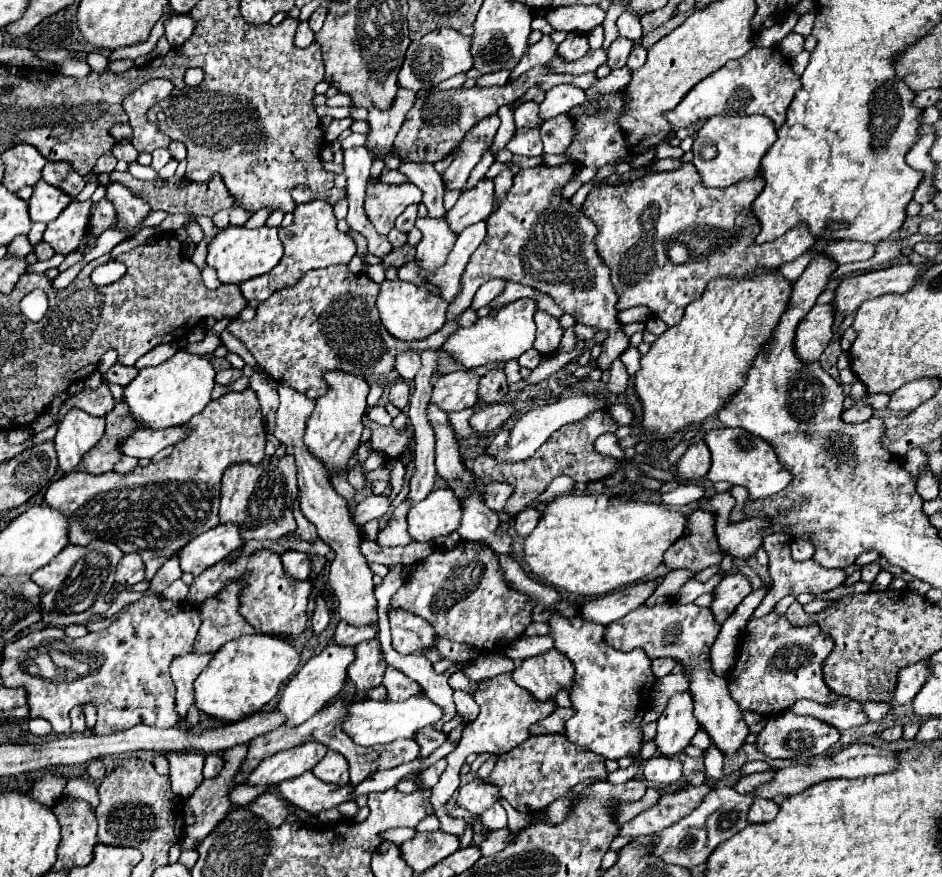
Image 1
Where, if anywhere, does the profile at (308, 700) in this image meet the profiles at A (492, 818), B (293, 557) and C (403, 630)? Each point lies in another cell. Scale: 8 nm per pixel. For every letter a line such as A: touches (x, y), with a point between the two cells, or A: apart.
A: apart
B: apart
C: apart

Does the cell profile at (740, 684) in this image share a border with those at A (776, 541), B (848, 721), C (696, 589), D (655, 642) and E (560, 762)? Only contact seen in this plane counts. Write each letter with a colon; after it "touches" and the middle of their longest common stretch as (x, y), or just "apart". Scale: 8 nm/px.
A: touches (761, 616)
B: touches (811, 700)
C: apart
D: touches (732, 697)
E: apart

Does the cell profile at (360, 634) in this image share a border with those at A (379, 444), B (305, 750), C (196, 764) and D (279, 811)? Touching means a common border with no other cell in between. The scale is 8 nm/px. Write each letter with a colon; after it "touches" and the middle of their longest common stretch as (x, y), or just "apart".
A: apart
B: apart
C: apart
D: apart

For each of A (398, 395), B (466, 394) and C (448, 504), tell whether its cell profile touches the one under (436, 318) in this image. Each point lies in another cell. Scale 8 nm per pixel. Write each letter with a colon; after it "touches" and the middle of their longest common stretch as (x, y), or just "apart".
A: apart
B: apart
C: apart

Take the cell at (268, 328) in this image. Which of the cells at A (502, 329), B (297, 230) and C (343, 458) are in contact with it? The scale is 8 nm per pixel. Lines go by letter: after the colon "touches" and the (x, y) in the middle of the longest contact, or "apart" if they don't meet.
A: touches (456, 330)
B: touches (301, 278)
C: touches (342, 372)

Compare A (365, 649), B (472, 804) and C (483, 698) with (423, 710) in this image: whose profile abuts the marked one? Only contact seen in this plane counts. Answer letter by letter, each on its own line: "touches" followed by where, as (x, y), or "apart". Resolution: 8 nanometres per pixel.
A: touches (359, 702)
B: apart
C: apart

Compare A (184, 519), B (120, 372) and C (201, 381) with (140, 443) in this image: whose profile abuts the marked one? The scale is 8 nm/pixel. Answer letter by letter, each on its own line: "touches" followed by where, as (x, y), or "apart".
A: touches (187, 436)
B: apart
C: touches (163, 427)

